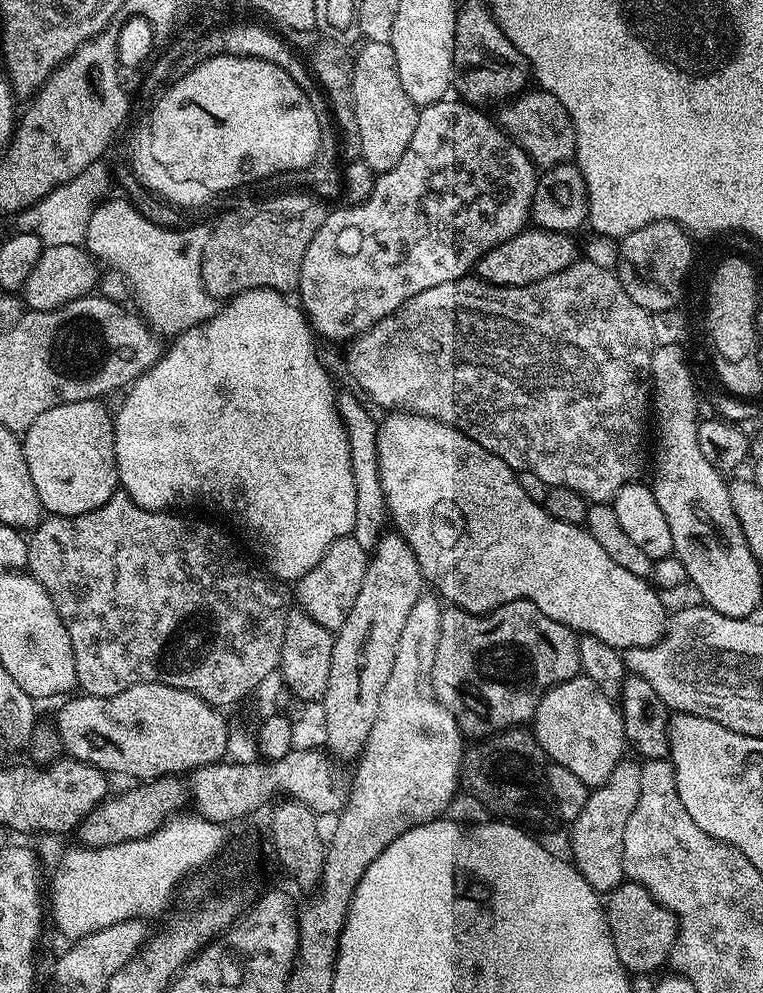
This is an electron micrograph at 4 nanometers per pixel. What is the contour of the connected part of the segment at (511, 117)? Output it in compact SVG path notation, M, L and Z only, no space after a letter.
M525 90L519 96L501 103L498 123L503 132L526 153L537 169L552 168L556 164L567 164L576 154L576 131L570 114L554 98L554 94L543 90Z

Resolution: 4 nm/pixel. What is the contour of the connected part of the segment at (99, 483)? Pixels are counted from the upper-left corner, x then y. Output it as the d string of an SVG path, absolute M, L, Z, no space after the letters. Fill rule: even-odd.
M100 400L66 402L38 414L34 422L22 434L26 466L38 490L40 507L53 516L81 516L102 506L111 496L117 495L118 477L116 475L116 425L114 417L107 412Z

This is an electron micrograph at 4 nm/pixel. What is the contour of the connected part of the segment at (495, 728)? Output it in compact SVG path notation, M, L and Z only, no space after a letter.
M515 600L482 616L451 606L441 611L432 667L432 695L451 712L465 737L487 738L506 728L527 725L527 720L529 723L535 717L540 699L553 684L578 675L581 671L577 633L562 626L562 622L554 622L554 618L546 618L534 602Z

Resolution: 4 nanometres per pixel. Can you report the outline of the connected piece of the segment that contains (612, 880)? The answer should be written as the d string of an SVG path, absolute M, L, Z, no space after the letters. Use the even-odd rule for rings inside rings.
M625 758L614 766L614 774L606 778L606 782L591 789L586 798L586 806L582 806L582 814L571 821L572 856L571 863L586 878L586 882L595 892L607 894L625 883L624 874L624 835L626 822L630 814L634 814L634 806L640 797L642 770L635 759Z

